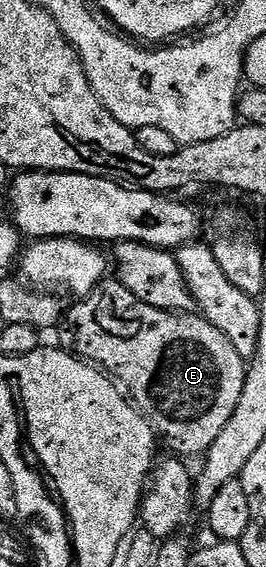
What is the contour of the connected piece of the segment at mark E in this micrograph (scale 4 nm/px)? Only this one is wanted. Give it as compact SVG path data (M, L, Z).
M117 280L99 282L92 293L75 302L78 303L67 309L60 326L62 338L67 342L63 343L77 357L117 379L155 431L170 441L175 455L205 455L212 444L216 444L216 436L224 432L224 424L232 420L232 412L236 412L236 404L240 404L240 392L244 392L248 362L232 348L232 340L197 313L173 314L152 308L152 304L144 304L144 300L136 300L136 296Z

